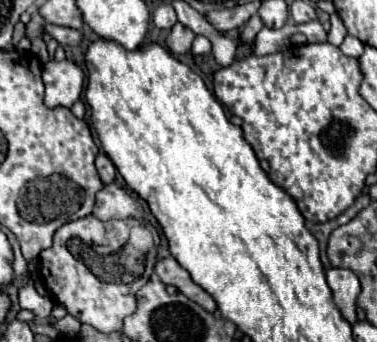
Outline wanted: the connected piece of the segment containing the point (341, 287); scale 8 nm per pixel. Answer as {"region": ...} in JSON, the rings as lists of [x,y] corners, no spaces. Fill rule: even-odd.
{"region":[[[330,268],[326,272],[326,282],[332,290],[334,304],[338,306],[344,320],[354,324],[356,318],[356,298],[360,294],[360,282],[354,272],[344,268]]]}

